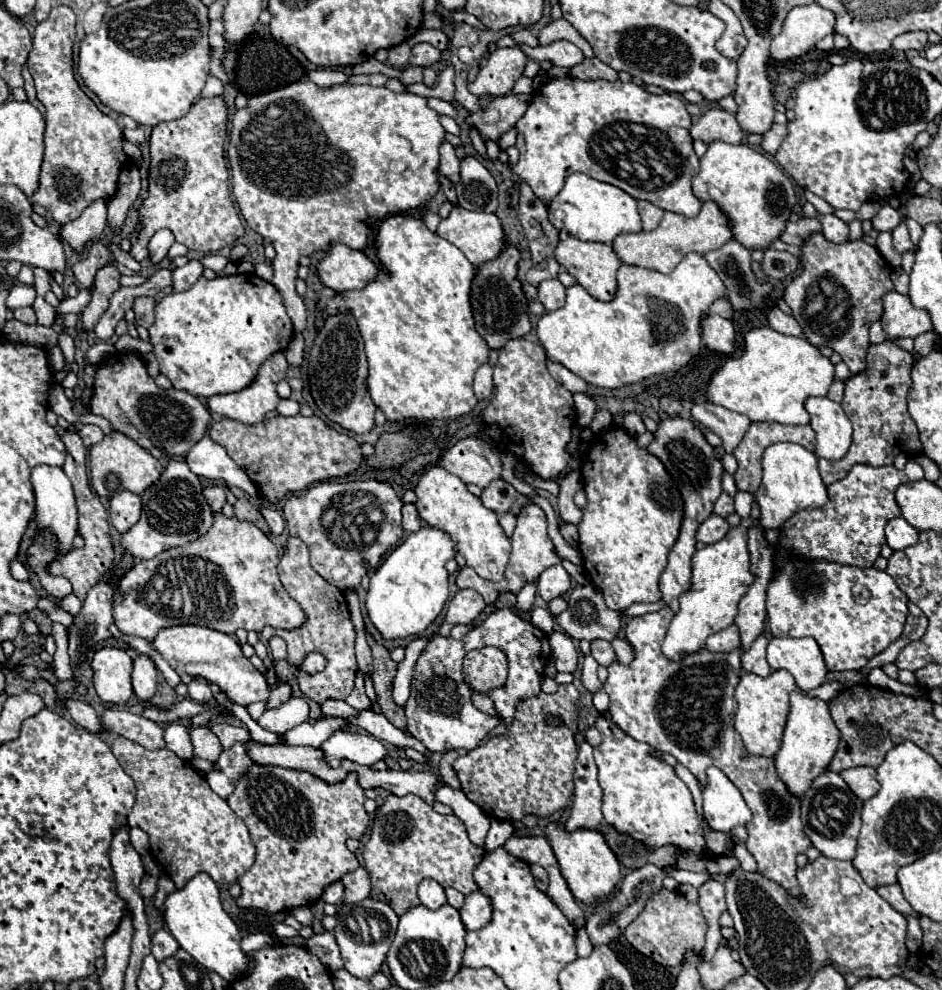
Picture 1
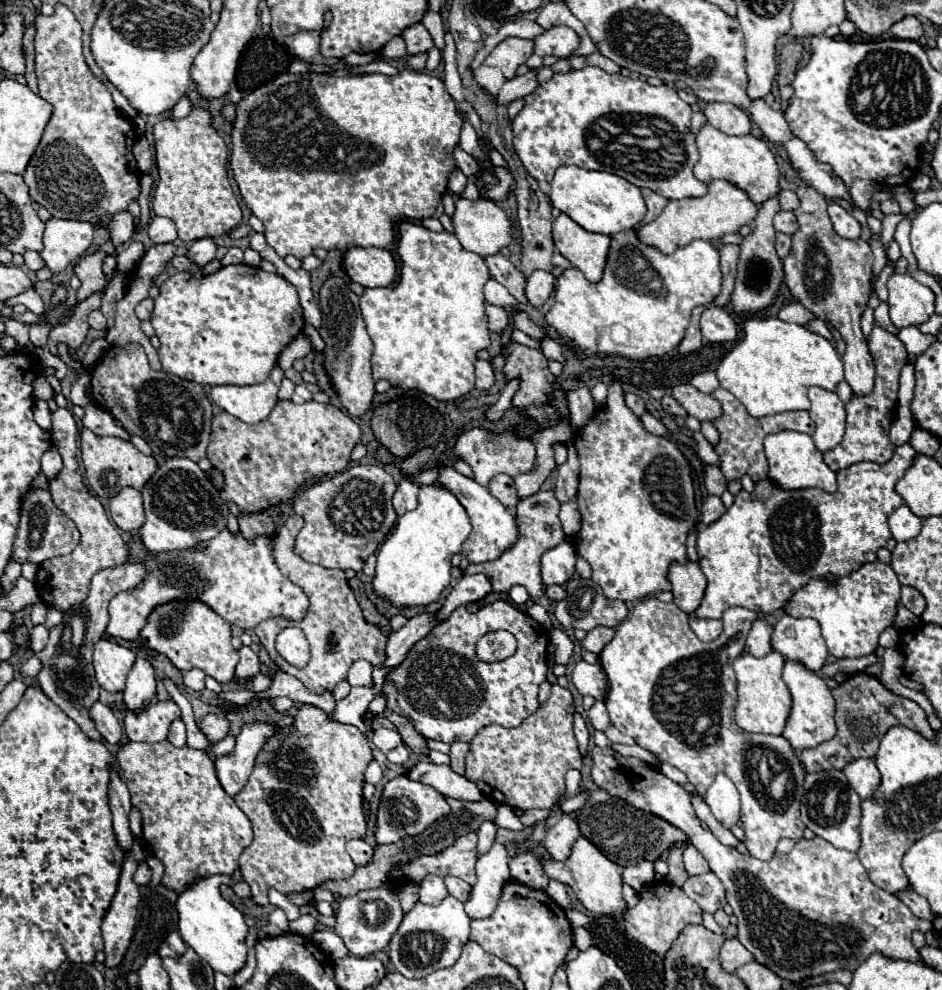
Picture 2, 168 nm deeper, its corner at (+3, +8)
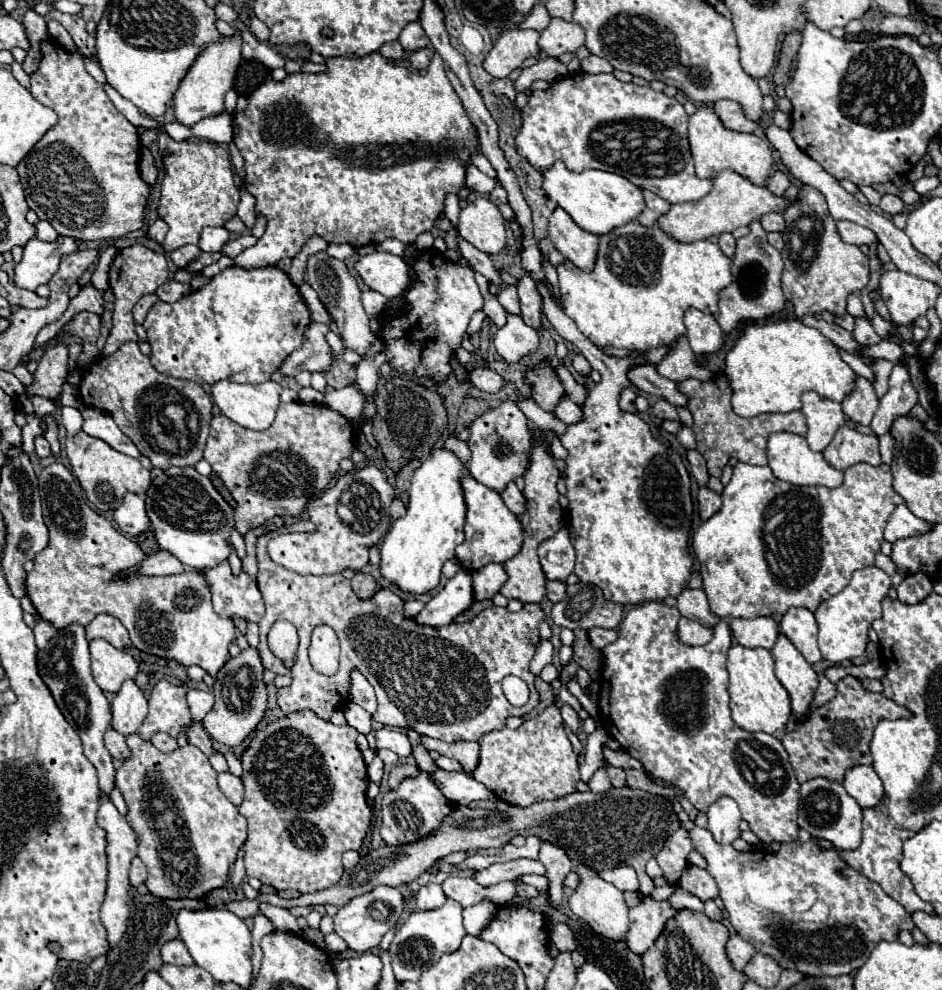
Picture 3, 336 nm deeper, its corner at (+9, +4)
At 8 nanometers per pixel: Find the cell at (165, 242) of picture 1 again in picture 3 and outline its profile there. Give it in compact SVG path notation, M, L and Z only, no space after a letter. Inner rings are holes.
M156 219L156 221L148 227L148 235L150 235L154 241L158 241L158 243L164 241L166 233L168 233L168 225L166 225L166 221L162 221L162 219Z

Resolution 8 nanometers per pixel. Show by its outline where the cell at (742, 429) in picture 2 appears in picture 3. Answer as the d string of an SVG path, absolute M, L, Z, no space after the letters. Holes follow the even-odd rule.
M716 375L712 383L686 379L678 383L678 389L682 395L688 397L688 409L694 415L692 429L696 435L696 449L704 455L708 473L714 477L722 475L722 467L728 463L728 457L736 457L738 461L752 463L752 465L764 465L766 441L772 433L778 433L778 431L790 431L798 435L806 433L806 419L800 411L766 413L766 415L756 415L750 419L736 415L730 405L732 389L730 389L730 381L726 381L726 375Z

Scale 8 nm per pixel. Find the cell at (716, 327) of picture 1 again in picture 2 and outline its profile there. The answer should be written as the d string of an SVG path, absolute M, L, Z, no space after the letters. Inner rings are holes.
M708 307L700 317L700 331L710 343L728 343L736 339L736 323L720 307Z

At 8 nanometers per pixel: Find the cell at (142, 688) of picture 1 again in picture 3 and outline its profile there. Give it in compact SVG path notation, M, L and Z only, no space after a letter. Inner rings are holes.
M124 681L112 701L112 729L122 735L132 735L142 725L148 713L148 701L134 681Z

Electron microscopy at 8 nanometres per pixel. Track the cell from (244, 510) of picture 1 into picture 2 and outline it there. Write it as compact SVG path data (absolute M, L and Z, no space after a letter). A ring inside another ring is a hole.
M238 513L238 523L242 535L252 541L258 535L272 535L274 533L274 521L266 513Z

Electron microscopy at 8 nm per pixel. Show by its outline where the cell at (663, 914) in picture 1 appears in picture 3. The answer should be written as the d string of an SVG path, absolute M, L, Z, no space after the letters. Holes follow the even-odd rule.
M644 897L640 905L630 909L630 931L626 935L628 949L636 955L642 955L648 947L654 945L656 937L664 929L664 923L674 915L676 911L666 901Z

